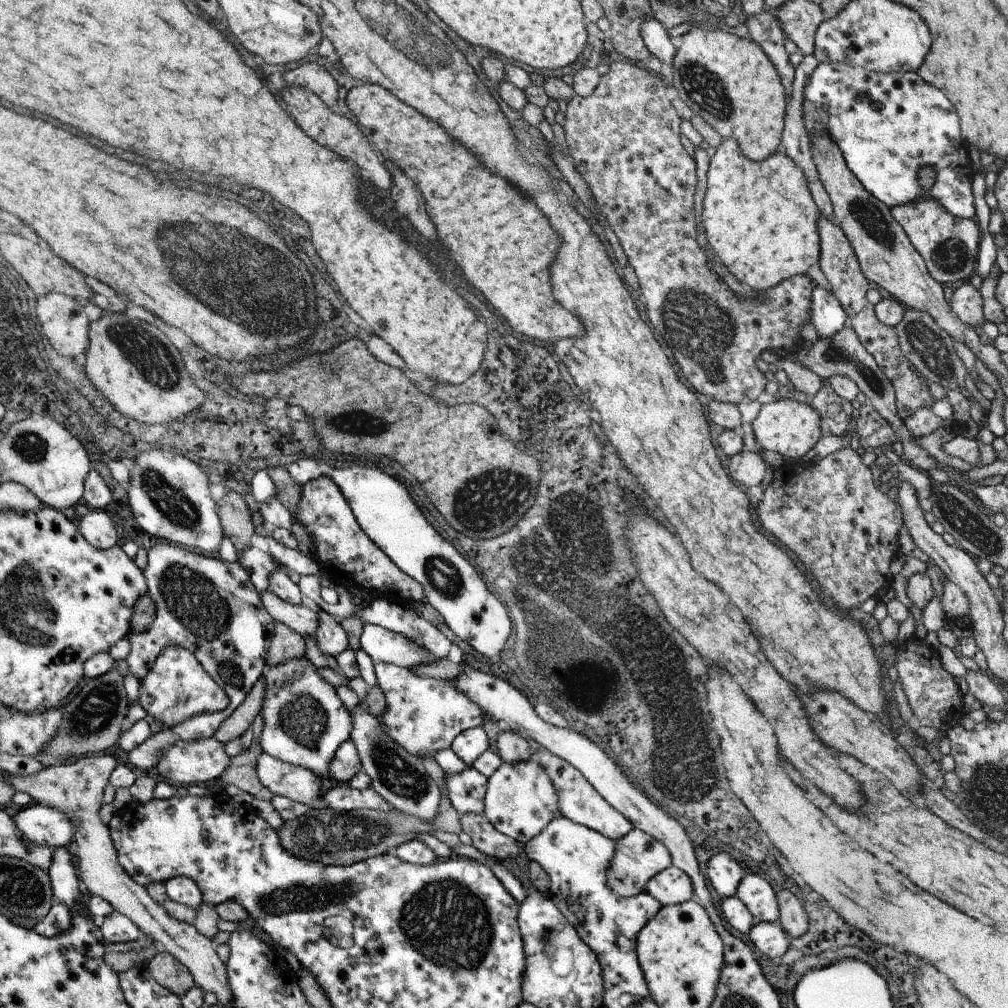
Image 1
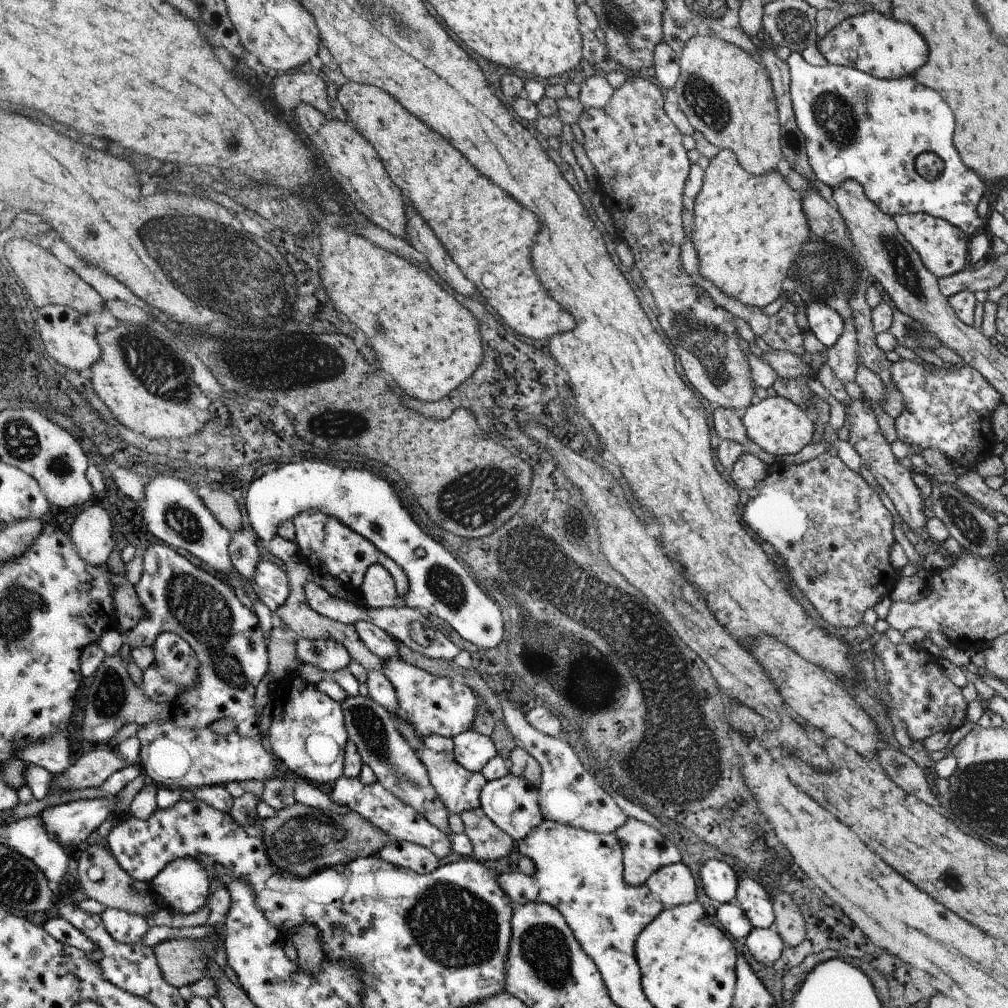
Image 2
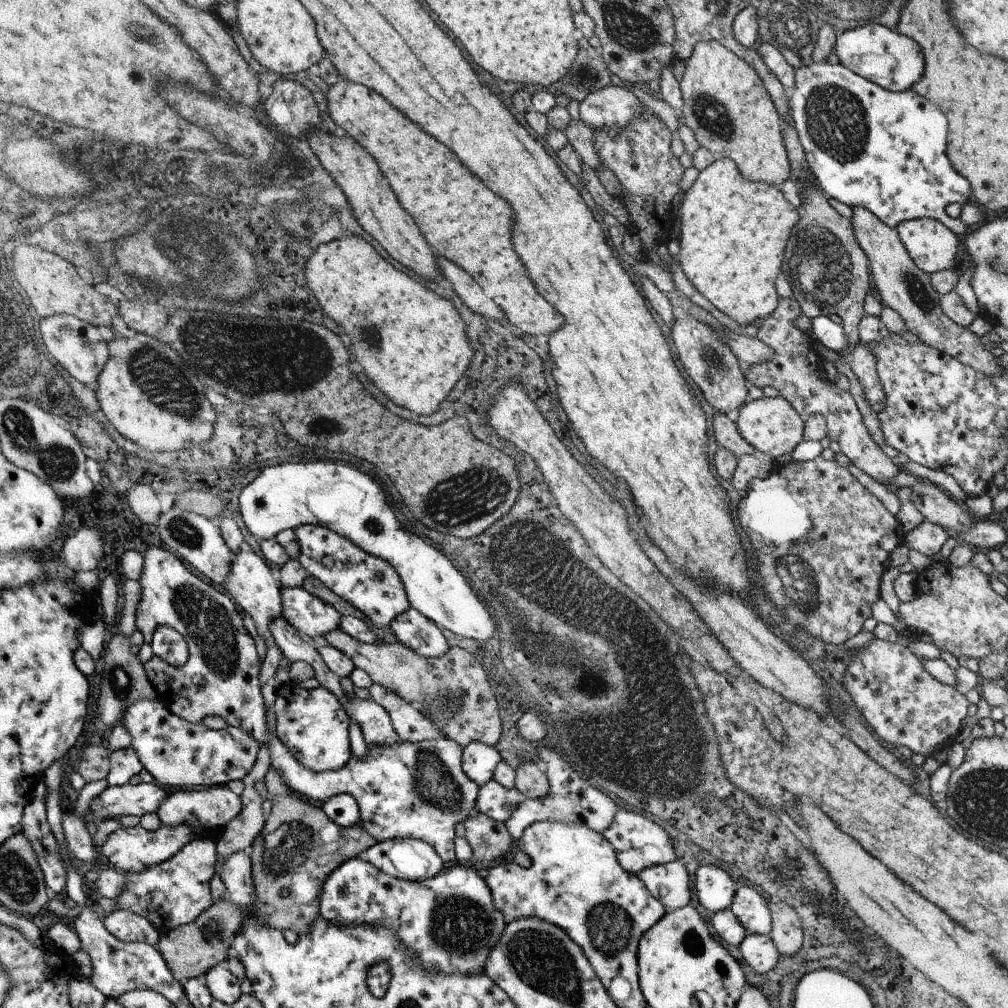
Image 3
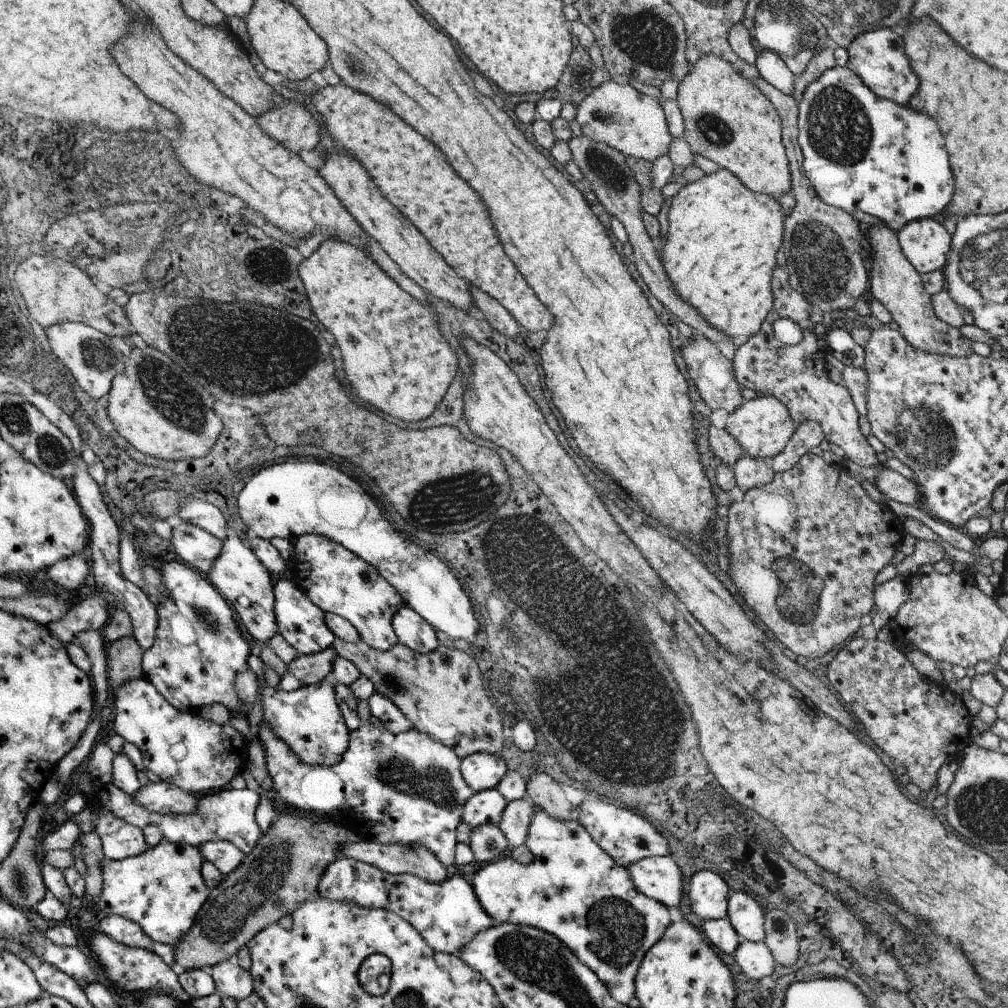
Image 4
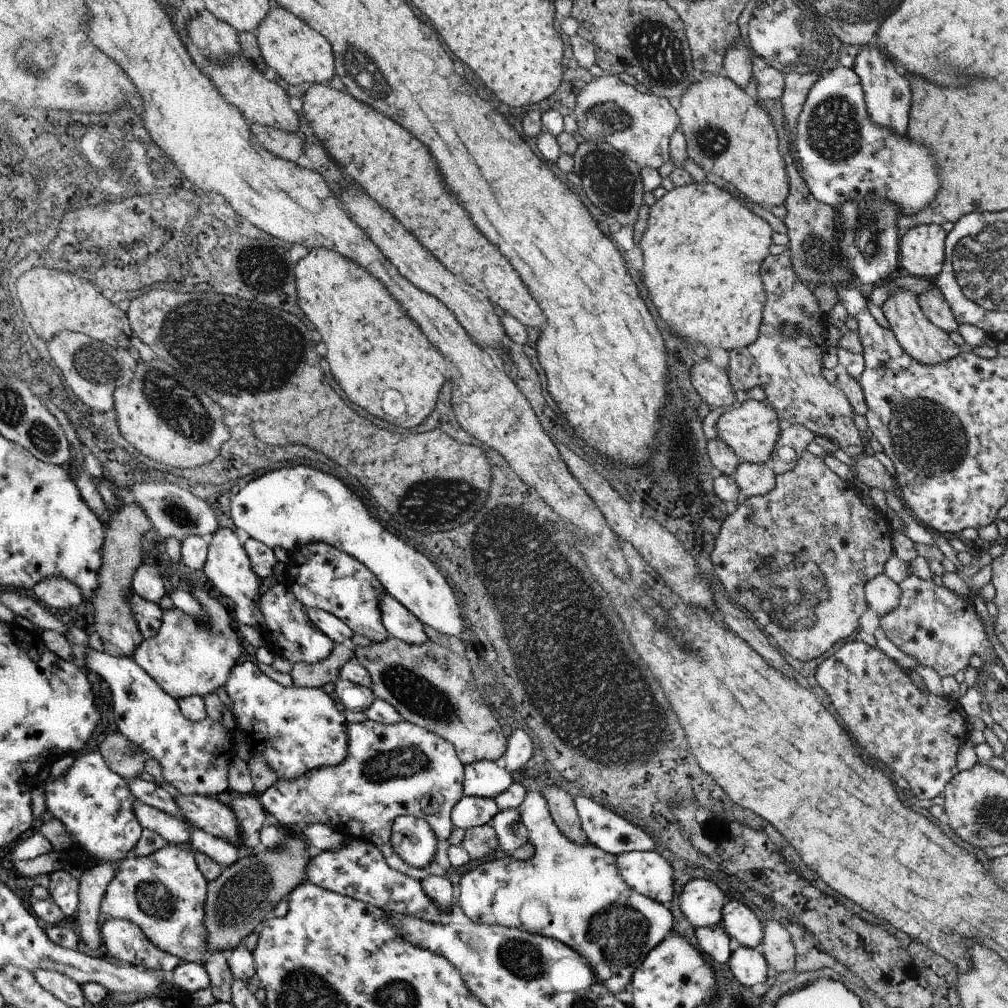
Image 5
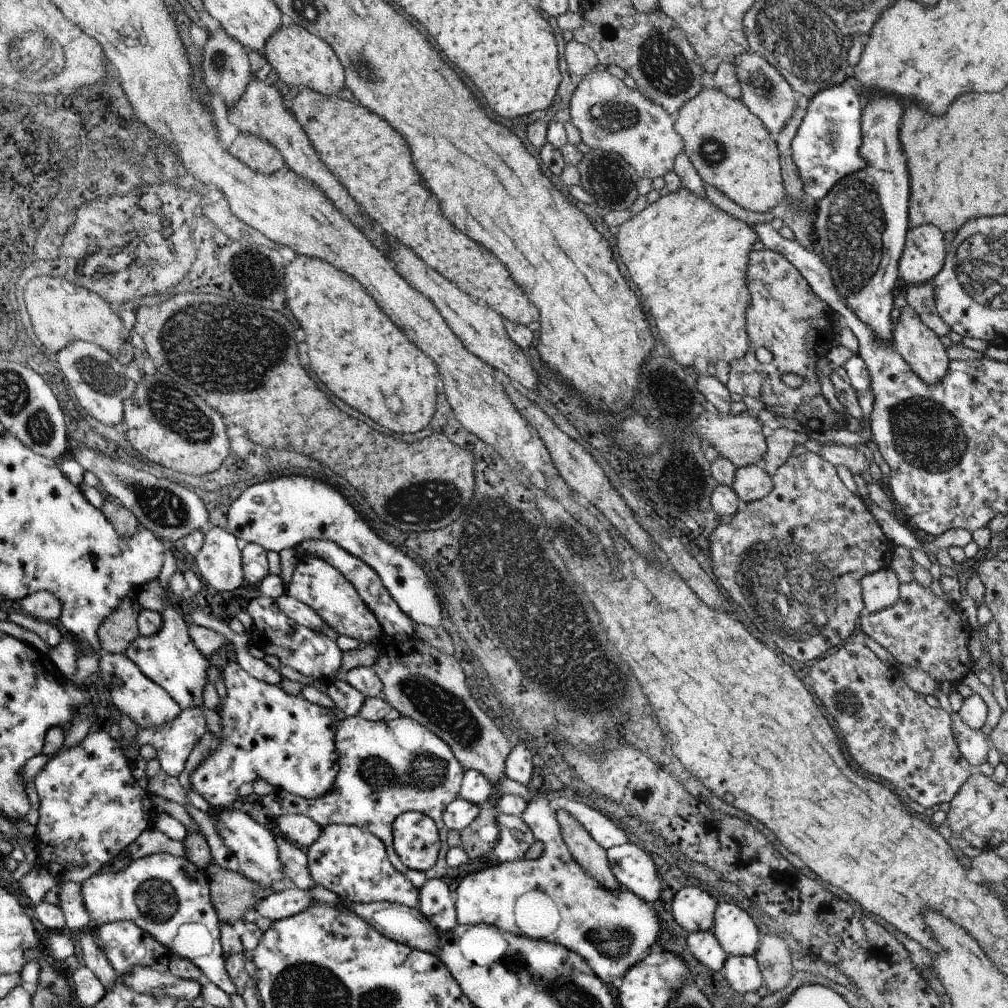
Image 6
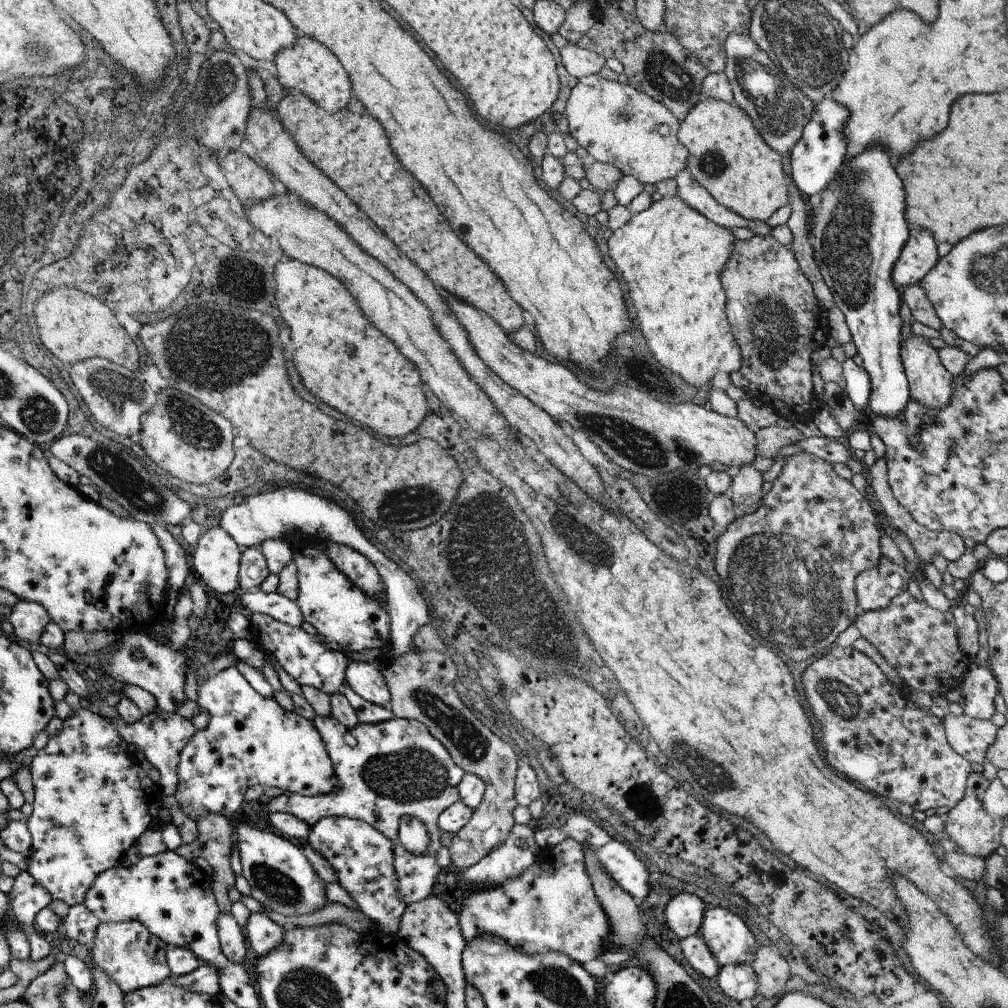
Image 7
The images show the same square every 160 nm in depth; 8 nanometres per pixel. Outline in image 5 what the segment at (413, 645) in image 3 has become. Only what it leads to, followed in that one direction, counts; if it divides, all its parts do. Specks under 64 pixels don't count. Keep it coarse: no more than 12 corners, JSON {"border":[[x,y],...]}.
{"border":[[385,592],[382,620],[390,637],[413,645],[428,636],[423,622]]}

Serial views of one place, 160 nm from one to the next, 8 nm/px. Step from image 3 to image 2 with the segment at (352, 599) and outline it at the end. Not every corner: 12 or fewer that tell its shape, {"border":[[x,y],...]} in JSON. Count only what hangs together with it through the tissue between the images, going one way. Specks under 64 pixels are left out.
{"border":[[318,509],[292,520],[313,571],[357,592],[384,565],[400,595],[408,574],[377,545]]}

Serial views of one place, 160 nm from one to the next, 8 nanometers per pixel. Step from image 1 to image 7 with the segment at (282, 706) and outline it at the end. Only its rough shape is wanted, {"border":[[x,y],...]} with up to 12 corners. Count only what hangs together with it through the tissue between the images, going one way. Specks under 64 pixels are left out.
{"border":[[235,666],[199,682],[176,809],[231,820],[251,786],[338,788],[312,719]]}

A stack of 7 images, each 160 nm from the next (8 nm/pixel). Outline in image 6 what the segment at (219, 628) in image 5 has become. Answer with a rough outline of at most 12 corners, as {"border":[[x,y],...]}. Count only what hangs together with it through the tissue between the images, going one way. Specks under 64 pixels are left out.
{"border":[[165,551],[165,609],[158,632],[123,652],[181,710],[203,707],[210,660],[196,650],[175,599],[178,571]]}

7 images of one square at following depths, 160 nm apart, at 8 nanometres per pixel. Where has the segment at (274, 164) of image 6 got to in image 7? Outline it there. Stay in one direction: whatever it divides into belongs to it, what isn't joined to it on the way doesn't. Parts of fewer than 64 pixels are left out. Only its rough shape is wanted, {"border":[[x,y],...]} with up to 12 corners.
{"border":[[238,149],[220,165],[242,206],[275,194],[268,168]]}

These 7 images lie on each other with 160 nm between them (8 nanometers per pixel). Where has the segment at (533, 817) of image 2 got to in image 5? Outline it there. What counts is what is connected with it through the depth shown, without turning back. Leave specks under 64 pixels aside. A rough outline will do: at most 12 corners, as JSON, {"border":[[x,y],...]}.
{"border":[[464,796],[454,806],[455,827],[489,823],[499,810],[493,798]]}

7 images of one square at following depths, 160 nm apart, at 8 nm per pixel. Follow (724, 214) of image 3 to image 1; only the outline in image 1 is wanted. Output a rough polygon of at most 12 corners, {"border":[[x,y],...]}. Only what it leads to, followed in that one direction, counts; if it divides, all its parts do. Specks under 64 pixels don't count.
{"border":[[717,146],[708,244],[762,294],[820,262],[808,179]]}

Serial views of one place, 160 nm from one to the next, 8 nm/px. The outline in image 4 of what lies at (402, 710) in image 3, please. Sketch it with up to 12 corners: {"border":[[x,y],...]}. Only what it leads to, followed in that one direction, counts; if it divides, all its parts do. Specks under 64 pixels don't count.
{"border":[[374,692],[373,720],[391,733],[416,730],[388,697]]}

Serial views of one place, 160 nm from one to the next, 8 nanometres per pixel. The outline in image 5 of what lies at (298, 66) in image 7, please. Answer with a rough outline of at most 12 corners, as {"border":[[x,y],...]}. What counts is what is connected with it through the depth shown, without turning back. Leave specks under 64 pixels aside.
{"border":[[284,8],[255,37],[288,84],[328,84],[330,42]]}

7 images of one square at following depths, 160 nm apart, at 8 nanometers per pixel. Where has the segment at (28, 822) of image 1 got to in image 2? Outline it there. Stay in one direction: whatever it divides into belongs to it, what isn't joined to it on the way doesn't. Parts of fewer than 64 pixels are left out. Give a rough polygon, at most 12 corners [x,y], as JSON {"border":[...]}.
{"border":[[117,796],[47,807],[48,838],[78,846],[113,816]]}

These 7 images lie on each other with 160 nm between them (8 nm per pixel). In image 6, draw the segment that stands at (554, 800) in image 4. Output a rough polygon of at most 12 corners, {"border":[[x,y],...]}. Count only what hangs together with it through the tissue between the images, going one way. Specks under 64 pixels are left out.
{"border":[[565,808],[556,809],[565,843],[604,888],[620,887],[608,850]]}

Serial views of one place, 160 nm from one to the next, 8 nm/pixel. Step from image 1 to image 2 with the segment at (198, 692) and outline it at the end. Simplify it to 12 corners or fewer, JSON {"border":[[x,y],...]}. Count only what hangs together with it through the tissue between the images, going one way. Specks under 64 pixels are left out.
{"border":[[158,634],[142,692],[170,704],[199,682],[201,663],[189,641]]}

